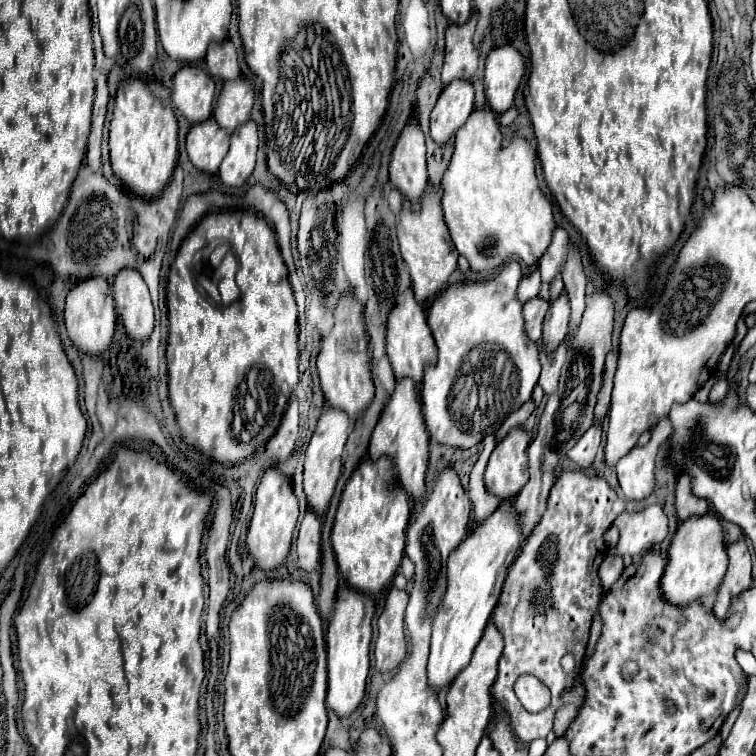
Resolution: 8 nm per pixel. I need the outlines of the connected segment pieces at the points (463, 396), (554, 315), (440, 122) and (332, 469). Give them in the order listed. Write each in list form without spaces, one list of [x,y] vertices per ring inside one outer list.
[[[514,260],[488,282],[454,284],[434,298],[428,310],[428,326],[436,338],[438,364],[424,372],[422,384],[422,412],[432,440],[446,446],[472,448],[480,444],[484,436],[494,434],[512,412],[530,400],[540,376],[540,360],[538,344],[532,344],[524,334],[522,302],[516,298],[522,276],[524,272]]]
[[[566,292],[552,302],[546,320],[544,320],[544,336],[542,336],[542,348],[546,352],[554,352],[568,334],[568,316],[570,316],[570,304]]]
[[[468,80],[450,82],[440,94],[432,116],[430,136],[436,144],[446,144],[474,110],[474,88]]]
[[[324,408],[322,416],[320,416],[320,422],[316,426],[316,432],[308,444],[308,450],[306,450],[306,462],[304,462],[304,492],[306,492],[306,498],[308,498],[308,504],[310,508],[318,514],[318,516],[324,516],[324,512],[328,510],[330,506],[330,500],[334,496],[334,490],[336,490],[336,482],[342,474],[342,450],[344,450],[344,444],[348,440],[348,434],[350,434],[350,420],[348,416],[344,416],[344,412],[340,410],[334,410],[334,408]]]

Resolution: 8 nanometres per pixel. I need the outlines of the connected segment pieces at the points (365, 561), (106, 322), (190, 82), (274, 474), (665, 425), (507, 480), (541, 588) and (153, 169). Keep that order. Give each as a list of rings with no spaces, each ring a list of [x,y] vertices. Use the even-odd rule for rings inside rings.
[[[388,458],[360,462],[344,488],[332,528],[336,562],[348,586],[366,596],[378,596],[394,580],[404,556],[408,520],[408,496],[392,484],[392,462]]]
[[[92,278],[76,284],[66,298],[66,332],[70,342],[88,356],[100,356],[110,348],[116,330],[116,310],[114,298],[108,282],[104,278]]]
[[[184,66],[174,76],[172,102],[190,124],[198,124],[212,116],[214,88],[214,80],[204,70]]]
[[[278,468],[266,470],[256,490],[256,506],[254,506],[254,514],[252,514],[248,538],[246,538],[248,554],[252,556],[256,568],[274,570],[282,566],[282,562],[290,556],[296,520],[298,520],[298,500],[292,492],[290,478],[284,476]]]
[[[667,415],[652,430],[652,438],[646,446],[632,448],[618,464],[618,482],[628,500],[644,500],[654,492],[654,460],[658,446],[672,434],[670,416]]]
[[[514,428],[496,444],[484,474],[486,490],[500,500],[514,500],[516,492],[528,482],[528,450],[530,436],[522,428]]]
[[[580,472],[560,474],[550,490],[548,508],[540,524],[530,534],[522,554],[510,566],[500,602],[492,614],[494,624],[504,634],[504,652],[500,656],[500,670],[492,694],[498,706],[508,710],[512,728],[522,742],[532,742],[552,730],[560,696],[580,674],[592,616],[596,614],[602,598],[596,568],[606,556],[606,542],[602,536],[616,516],[624,512],[624,506],[624,500],[606,484],[604,478],[588,478]],[[552,542],[556,544],[556,560],[552,560]],[[564,654],[572,654],[576,660],[576,668],[572,672],[564,672],[560,666]],[[522,674],[532,674],[550,688],[552,702],[546,710],[538,714],[524,710],[514,694],[514,682]]]
[[[126,80],[120,84],[114,104],[114,118],[110,122],[110,162],[116,178],[120,178],[140,198],[156,198],[168,186],[178,164],[178,122],[170,106],[170,94],[160,82]]]

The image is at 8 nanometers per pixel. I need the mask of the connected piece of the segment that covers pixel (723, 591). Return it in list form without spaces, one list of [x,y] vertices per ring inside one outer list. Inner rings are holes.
[[[740,538],[732,546],[726,546],[726,552],[728,552],[730,564],[728,564],[728,572],[724,576],[724,582],[718,590],[716,604],[714,604],[714,616],[718,620],[722,620],[728,614],[732,600],[744,590],[748,590],[752,584],[752,574],[750,574],[752,564],[750,564],[750,552],[748,552],[746,540]]]

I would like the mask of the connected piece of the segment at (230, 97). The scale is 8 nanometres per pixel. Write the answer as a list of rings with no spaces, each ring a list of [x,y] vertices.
[[[246,78],[224,82],[214,108],[214,120],[226,132],[234,132],[244,120],[250,120],[254,104],[254,84]]]

